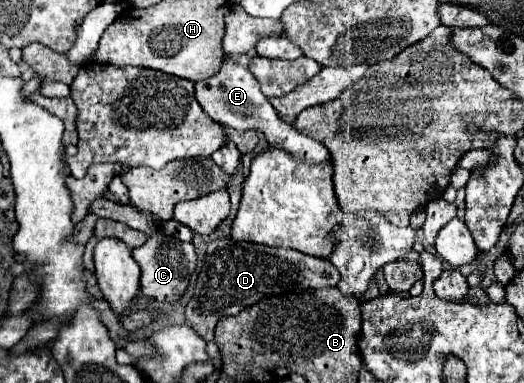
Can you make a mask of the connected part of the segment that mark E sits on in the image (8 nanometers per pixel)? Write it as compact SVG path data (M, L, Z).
M226 61L214 77L206 79L206 85L204 85L204 111L216 123L220 123L224 127L232 127L232 129L238 129L238 131L248 131L248 129L262 131L266 135L270 147L276 147L276 149L282 149L282 151L290 153L300 163L318 165L318 163L324 163L324 161L330 159L330 153L328 153L326 147L322 147L322 143L302 135L298 129L294 129L292 125L282 121L278 111L274 111L274 107L270 105L268 97L260 91L258 79L254 79L254 75L248 71L248 67L236 65L234 61Z

